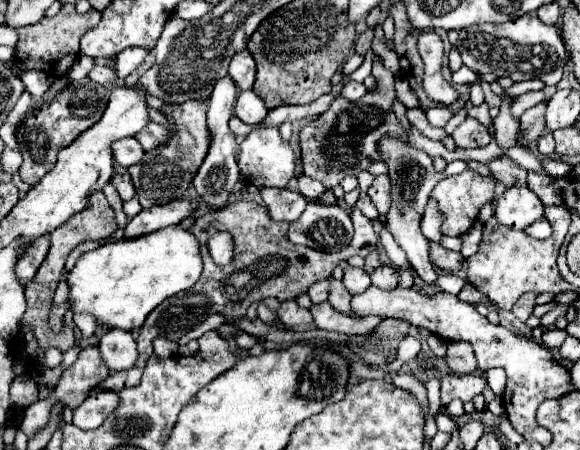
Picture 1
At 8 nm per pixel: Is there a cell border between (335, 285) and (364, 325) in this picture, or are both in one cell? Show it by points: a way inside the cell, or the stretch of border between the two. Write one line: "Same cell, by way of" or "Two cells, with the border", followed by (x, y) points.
Two cells, with the border (327, 301), (330, 302), (330, 304), (336, 310), (338, 310), (338, 312), (342, 312), (342, 314), (347, 314), (348, 316), (355, 317)

